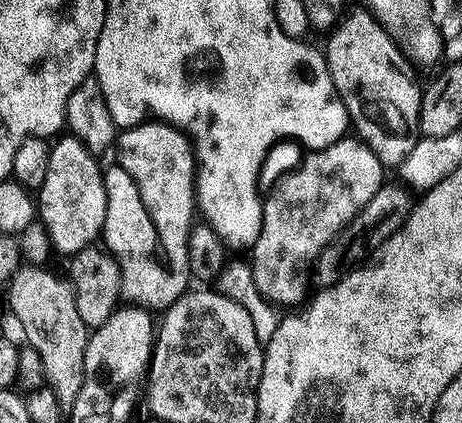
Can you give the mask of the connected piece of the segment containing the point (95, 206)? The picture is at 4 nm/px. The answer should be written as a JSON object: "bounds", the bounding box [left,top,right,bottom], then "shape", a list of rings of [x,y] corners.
{"bounds":[37,134,107,258],"shape":[[[67,134],[59,139],[51,144],[49,174],[45,174],[45,182],[37,189],[37,216],[51,239],[52,249],[56,253],[64,252],[64,257],[70,258],[100,239],[107,195],[103,168],[95,161],[98,159],[93,153],[73,135]]]}

